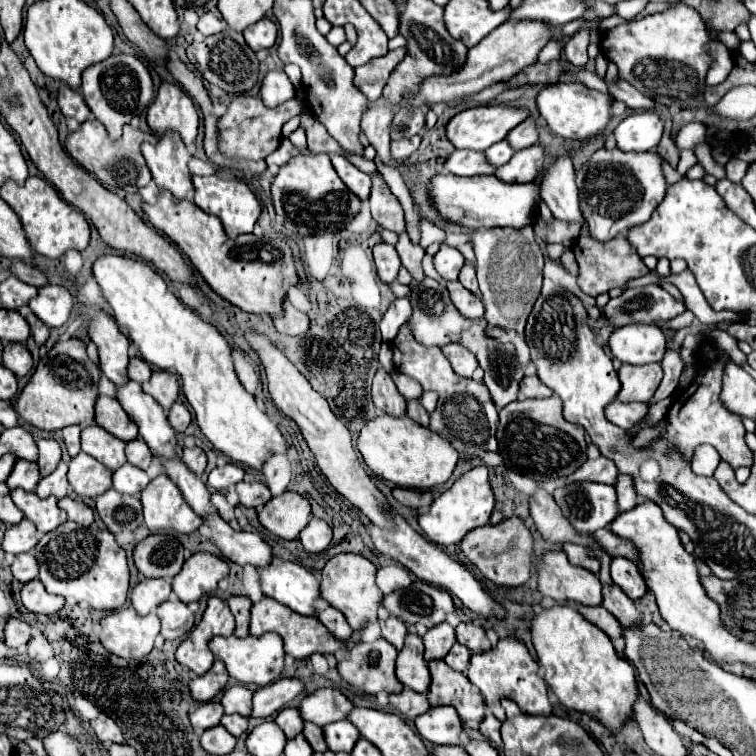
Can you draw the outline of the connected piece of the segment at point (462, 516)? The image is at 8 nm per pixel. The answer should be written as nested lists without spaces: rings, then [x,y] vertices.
[[[476,466],[470,472],[466,472],[462,478],[458,478],[450,490],[440,494],[432,502],[432,506],[428,508],[426,514],[418,516],[418,524],[424,530],[424,534],[428,536],[428,540],[446,548],[446,546],[458,544],[466,532],[488,524],[492,510],[494,510],[494,492],[492,492],[492,486],[488,480],[488,468]]]

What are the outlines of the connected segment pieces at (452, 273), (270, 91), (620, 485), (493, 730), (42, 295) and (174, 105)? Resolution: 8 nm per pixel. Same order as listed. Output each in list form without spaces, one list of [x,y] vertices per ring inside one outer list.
[[[442,244],[442,248],[438,250],[438,254],[434,256],[434,266],[438,270],[438,274],[450,282],[450,280],[458,280],[458,274],[464,266],[464,256],[456,250],[456,248],[450,248],[446,244]]]
[[[272,70],[264,76],[260,86],[260,98],[268,108],[276,108],[294,96],[294,86],[282,70]]]
[[[620,474],[614,488],[616,488],[616,494],[618,494],[618,514],[636,506],[636,492],[634,492],[630,476]]]
[[[486,712],[486,718],[480,722],[480,732],[482,736],[492,742],[496,748],[502,746],[502,740],[500,740],[500,722],[494,718],[492,712]]]
[[[46,284],[38,288],[38,296],[32,298],[28,306],[46,326],[62,326],[70,316],[72,296],[64,286]]]
[[[162,80],[154,100],[148,106],[148,126],[156,134],[164,134],[166,130],[174,130],[182,136],[186,146],[192,146],[198,134],[198,112],[188,96],[174,82]]]

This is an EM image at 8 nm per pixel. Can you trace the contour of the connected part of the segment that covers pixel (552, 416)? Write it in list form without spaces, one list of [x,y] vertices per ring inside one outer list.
[[[556,394],[544,400],[516,400],[504,406],[496,436],[506,466],[536,482],[566,478],[586,460],[586,434],[582,426],[564,420],[562,400]]]

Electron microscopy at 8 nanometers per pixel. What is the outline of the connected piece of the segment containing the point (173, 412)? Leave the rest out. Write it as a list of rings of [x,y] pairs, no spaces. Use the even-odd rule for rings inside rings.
[[[176,402],[176,404],[168,410],[168,422],[170,422],[170,426],[172,426],[176,432],[184,432],[184,430],[188,428],[188,424],[190,424],[190,412],[188,412],[188,408],[186,408],[184,404]]]

